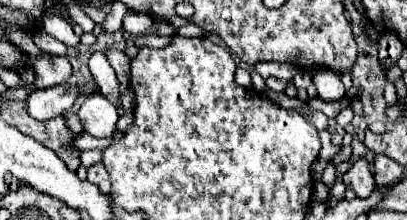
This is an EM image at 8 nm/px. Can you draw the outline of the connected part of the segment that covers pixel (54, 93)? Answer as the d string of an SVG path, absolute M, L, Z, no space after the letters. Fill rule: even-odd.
M52 86L52 88L36 90L28 96L28 116L40 122L52 120L64 114L64 110L74 104L76 96L78 96L78 88L72 90L70 86Z

